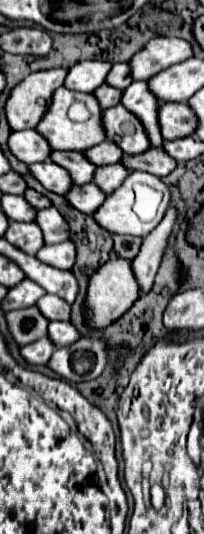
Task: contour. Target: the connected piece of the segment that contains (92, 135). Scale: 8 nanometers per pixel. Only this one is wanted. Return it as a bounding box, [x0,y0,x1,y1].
[37,87,107,151]

